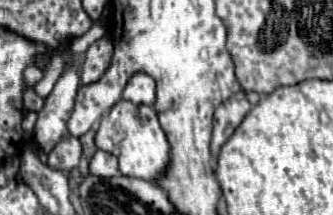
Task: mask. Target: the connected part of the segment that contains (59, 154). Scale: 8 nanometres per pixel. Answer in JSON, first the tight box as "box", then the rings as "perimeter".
{"box":[48,136,82,170],"perimeter":[[[64,136],[54,150],[48,154],[48,164],[58,170],[72,170],[78,166],[82,156],[82,144],[76,136]]]}

